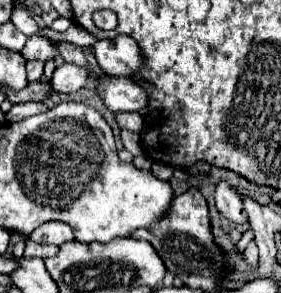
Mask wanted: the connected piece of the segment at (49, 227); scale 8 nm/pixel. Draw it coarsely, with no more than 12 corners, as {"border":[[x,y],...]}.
{"border":[[46,222],[30,238],[60,246],[70,242],[72,230],[64,222]]}

